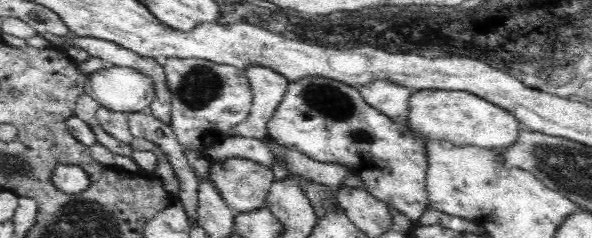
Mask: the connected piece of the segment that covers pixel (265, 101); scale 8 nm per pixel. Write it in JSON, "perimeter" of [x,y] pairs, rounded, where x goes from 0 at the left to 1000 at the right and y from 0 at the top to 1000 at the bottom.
{"perimeter":[[[424,277],[414,294],[426,378],[426,445],[421,487],[400,521],[385,576],[454,576],[453,521],[475,420],[481,412],[486,336],[463,294],[443,277]]]}

